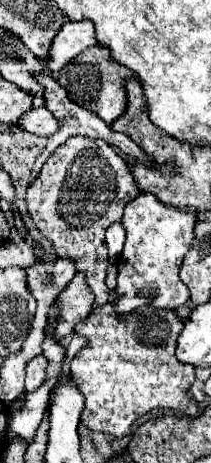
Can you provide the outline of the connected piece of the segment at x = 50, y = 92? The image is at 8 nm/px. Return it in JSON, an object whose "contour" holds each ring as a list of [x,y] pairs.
{"contour":[[[34,75],[34,77],[36,77],[36,81],[42,85],[42,89],[44,89],[44,99],[46,99],[46,109],[48,109],[50,113],[54,113],[54,117],[56,117],[58,123],[60,123],[60,129],[58,129],[58,133],[54,133],[54,135],[48,139],[48,145],[46,145],[44,151],[37,157],[32,168],[29,186],[32,185],[35,179],[39,176],[43,164],[52,154],[52,151],[54,151],[58,145],[62,145],[62,143],[64,143],[68,137],[72,137],[72,135],[84,135],[84,137],[90,137],[90,139],[104,139],[108,145],[118,147],[124,155],[140,157],[140,161],[152,163],[152,161],[148,161],[148,157],[142,153],[142,149],[136,149],[134,141],[130,141],[130,139],[128,139],[126,135],[122,135],[122,133],[114,133],[114,131],[112,131],[112,129],[110,129],[110,127],[108,127],[96,113],[92,113],[92,111],[88,111],[88,109],[76,105],[74,101],[70,101],[70,99],[68,99],[68,93],[58,85],[56,79],[46,77],[46,75]]]}

